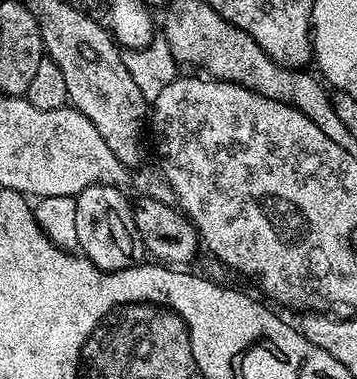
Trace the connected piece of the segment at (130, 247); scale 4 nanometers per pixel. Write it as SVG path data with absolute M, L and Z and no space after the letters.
M89 186L75 197L75 236L80 253L88 258L93 265L101 270L126 270L132 266L144 263L147 251L139 236L139 228L135 228L135 216L130 199L125 199L126 191L119 186Z

